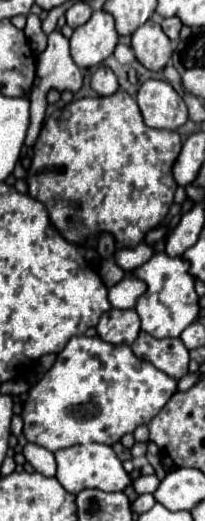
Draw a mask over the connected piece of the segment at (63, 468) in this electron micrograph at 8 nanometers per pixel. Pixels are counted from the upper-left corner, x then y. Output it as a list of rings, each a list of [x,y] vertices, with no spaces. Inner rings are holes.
[[[101,443],[73,445],[57,451],[55,459],[57,459],[57,481],[65,487],[65,491],[73,495],[87,487],[95,487],[101,491],[123,491],[129,485],[133,485],[137,493],[153,493],[159,485],[159,479],[155,475],[141,475],[139,479],[133,481],[109,445],[101,445]]]

